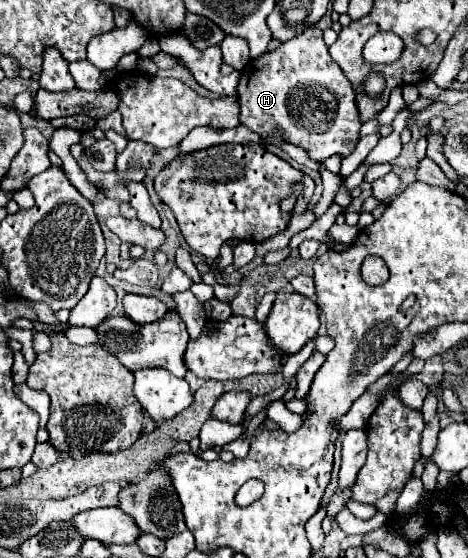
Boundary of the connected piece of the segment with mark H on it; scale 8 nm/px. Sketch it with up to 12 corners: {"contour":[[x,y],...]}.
{"contour":[[312,26],[240,72],[240,122],[348,156],[356,92]]}

